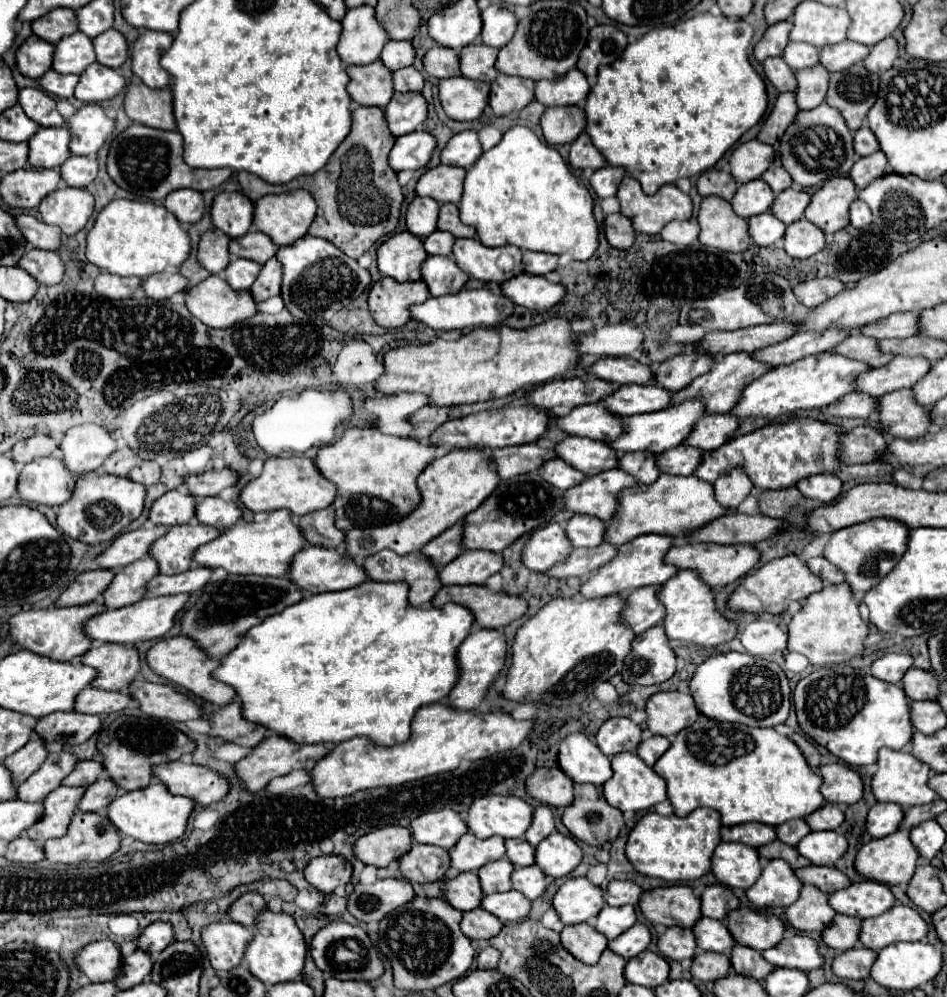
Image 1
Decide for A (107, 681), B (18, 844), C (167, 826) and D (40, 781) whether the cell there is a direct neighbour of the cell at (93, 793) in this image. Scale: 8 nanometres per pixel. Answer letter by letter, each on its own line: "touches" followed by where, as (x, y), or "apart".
A: apart
B: apart
C: touches (113, 801)
D: apart

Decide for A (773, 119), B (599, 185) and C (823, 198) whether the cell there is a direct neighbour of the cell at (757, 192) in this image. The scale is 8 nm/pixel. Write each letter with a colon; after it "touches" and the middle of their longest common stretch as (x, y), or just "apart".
A: apart
B: apart
C: apart

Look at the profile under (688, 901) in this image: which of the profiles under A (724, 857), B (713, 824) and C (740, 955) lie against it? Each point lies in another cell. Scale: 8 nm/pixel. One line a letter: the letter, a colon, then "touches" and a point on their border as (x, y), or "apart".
A: apart
B: touches (676, 883)
C: apart

